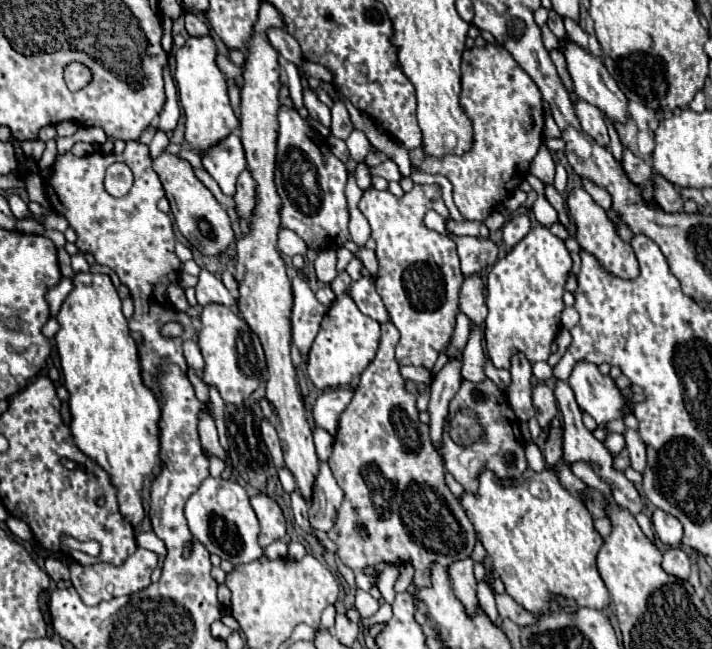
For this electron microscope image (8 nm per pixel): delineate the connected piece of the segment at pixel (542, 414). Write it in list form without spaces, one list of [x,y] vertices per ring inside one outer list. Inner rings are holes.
[[[538,383],[534,387],[534,409],[536,409],[536,419],[542,431],[548,433],[552,429],[552,419],[556,417],[558,407],[556,407],[556,397],[552,389],[546,387],[544,383]]]

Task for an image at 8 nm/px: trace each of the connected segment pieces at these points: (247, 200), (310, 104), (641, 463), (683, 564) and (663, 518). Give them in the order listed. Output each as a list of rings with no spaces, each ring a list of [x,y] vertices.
[[[244,169],[238,177],[234,201],[240,217],[250,217],[250,213],[254,213],[254,201],[258,201],[258,193],[256,193],[256,185],[250,169]]]
[[[302,89],[302,95],[304,95],[304,107],[308,109],[310,117],[320,121],[322,125],[330,127],[330,109],[318,99],[318,95],[314,93],[314,89]]]
[[[626,429],[624,431],[624,441],[626,441],[626,451],[630,457],[630,465],[636,471],[644,471],[646,467],[646,447],[640,439],[640,435],[634,429]]]
[[[666,549],[664,551],[664,561],[662,567],[666,573],[678,577],[678,579],[688,579],[690,577],[690,559],[682,549]]]
[[[656,509],[652,513],[652,525],[662,543],[676,547],[682,541],[682,523],[674,515],[664,513],[662,509]]]

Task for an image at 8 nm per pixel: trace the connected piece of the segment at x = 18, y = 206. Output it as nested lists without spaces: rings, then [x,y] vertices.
[[[16,193],[10,195],[10,197],[8,197],[8,203],[10,203],[10,211],[14,213],[16,219],[22,219],[22,217],[28,217],[28,215],[30,215],[30,213],[28,213],[30,209],[28,209],[28,205],[20,199],[20,195],[16,195]]]

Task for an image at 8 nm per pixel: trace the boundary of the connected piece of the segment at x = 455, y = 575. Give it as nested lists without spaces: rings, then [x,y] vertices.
[[[464,559],[450,565],[450,577],[452,577],[452,589],[458,601],[466,607],[468,615],[474,615],[478,609],[478,597],[476,597],[476,579],[472,573],[474,561]]]

